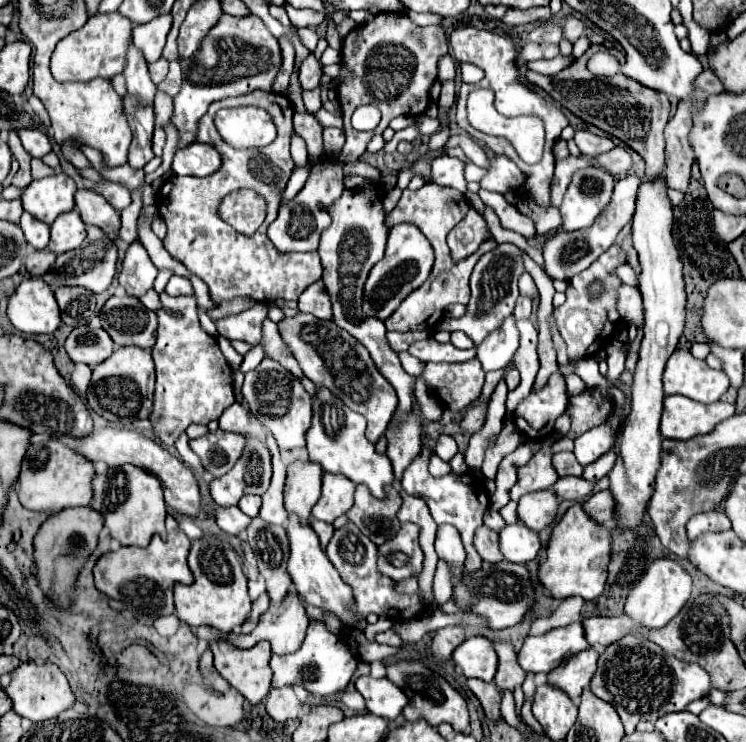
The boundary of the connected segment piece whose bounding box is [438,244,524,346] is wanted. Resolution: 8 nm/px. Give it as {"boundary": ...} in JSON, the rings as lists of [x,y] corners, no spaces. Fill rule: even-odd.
{"boundary":[[[498,244],[496,250],[484,254],[478,264],[474,266],[472,278],[470,278],[470,288],[472,288],[472,298],[466,306],[466,314],[460,318],[442,318],[438,328],[440,330],[462,330],[466,336],[472,338],[474,346],[480,346],[480,342],[492,334],[494,330],[498,330],[498,326],[502,326],[502,322],[512,316],[514,312],[514,304],[518,300],[518,276],[522,274],[524,264],[522,264],[522,256],[520,256],[520,248],[516,248],[514,244]]]}

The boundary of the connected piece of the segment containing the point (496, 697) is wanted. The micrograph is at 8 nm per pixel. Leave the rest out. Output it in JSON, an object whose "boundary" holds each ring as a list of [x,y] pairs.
{"boundary":[[[466,680],[466,688],[478,698],[486,720],[496,720],[500,716],[500,694],[494,682],[482,682],[482,680]]]}

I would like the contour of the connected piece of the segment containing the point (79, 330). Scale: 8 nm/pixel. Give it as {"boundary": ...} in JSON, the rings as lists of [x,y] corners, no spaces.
{"boundary":[[[76,326],[64,342],[64,348],[72,362],[82,362],[88,366],[96,366],[104,362],[112,354],[112,338],[104,328],[92,326]]]}

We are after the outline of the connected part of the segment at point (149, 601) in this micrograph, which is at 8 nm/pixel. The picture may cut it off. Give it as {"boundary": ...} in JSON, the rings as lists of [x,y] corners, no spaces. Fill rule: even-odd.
{"boundary":[[[172,516],[166,518],[166,540],[154,536],[146,548],[118,548],[116,552],[108,552],[100,556],[94,566],[94,582],[96,588],[108,598],[122,604],[122,614],[140,624],[152,624],[160,616],[168,616],[174,612],[174,582],[192,582],[192,572],[186,564],[186,556],[190,550],[190,540],[178,528]]]}

